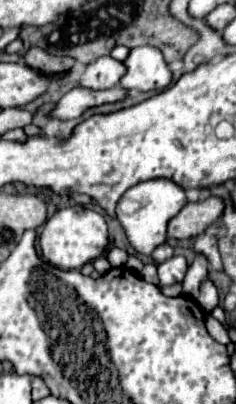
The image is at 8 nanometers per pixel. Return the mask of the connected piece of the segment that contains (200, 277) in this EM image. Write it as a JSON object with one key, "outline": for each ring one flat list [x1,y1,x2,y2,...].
{"outline":[[196,253,192,265,186,271,186,277,182,281,182,295,196,299,200,283,208,277,208,259,202,253]]}

